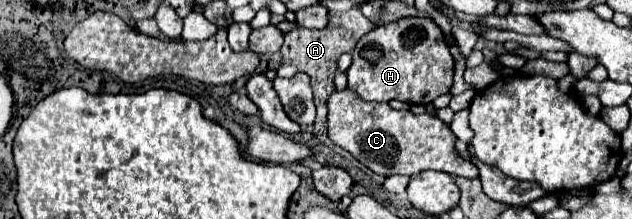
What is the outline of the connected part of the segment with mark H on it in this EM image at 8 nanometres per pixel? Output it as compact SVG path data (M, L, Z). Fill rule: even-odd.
M410 16L376 26L372 32L362 36L352 50L352 66L346 76L348 88L362 100L400 100L426 106L438 96L450 92L454 80L454 58L442 30L432 18Z

